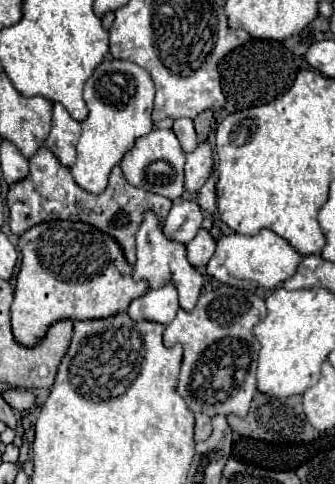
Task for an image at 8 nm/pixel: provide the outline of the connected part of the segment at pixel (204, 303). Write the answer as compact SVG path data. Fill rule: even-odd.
M221 285L215 291L207 291L199 297L193 311L179 309L177 317L165 329L165 345L183 345L183 363L177 391L187 401L193 413L213 415L239 415L245 417L253 395L257 391L257 359L259 341L253 335L253 327L265 317L265 301L251 291ZM215 375L233 377L233 385L215 385Z

